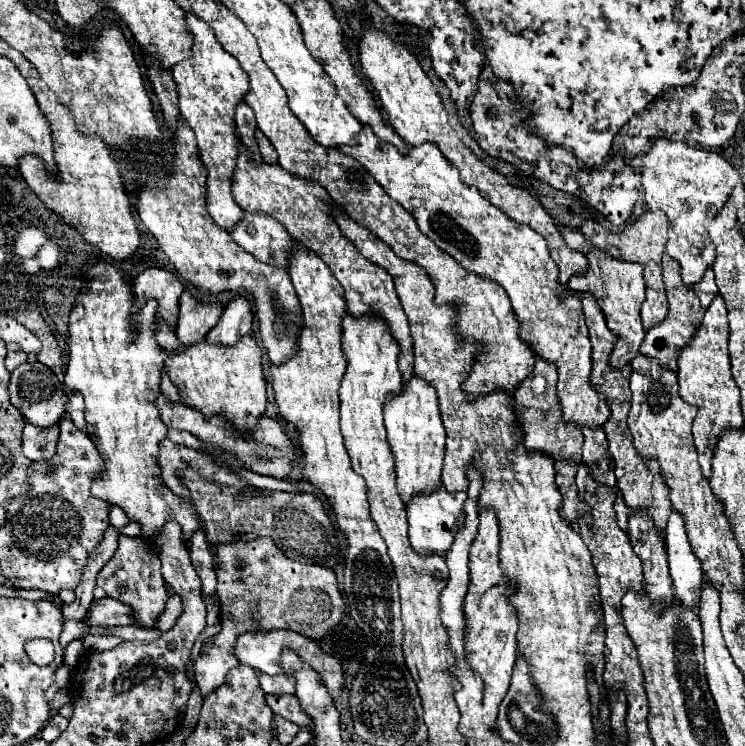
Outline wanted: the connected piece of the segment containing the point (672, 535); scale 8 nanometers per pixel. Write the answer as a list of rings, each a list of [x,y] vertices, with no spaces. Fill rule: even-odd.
[[[672,509],[668,525],[666,525],[666,551],[668,551],[668,565],[674,583],[676,597],[690,609],[696,609],[700,601],[700,587],[702,587],[702,567],[696,559],[692,545],[688,543],[684,517]]]

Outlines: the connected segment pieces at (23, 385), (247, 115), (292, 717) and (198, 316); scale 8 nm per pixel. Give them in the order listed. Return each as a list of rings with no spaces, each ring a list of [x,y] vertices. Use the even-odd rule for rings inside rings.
[[[40,361],[36,363],[22,363],[20,367],[16,367],[12,371],[12,377],[10,377],[10,385],[8,385],[8,391],[10,391],[10,403],[20,409],[20,413],[24,415],[24,419],[32,425],[38,425],[38,427],[50,427],[50,425],[56,425],[64,413],[64,405],[66,405],[66,393],[62,397],[62,385],[58,381],[58,377],[46,367],[42,365]]]
[[[238,103],[236,105],[236,129],[238,133],[242,135],[244,143],[250,147],[252,151],[252,157],[254,159],[262,159],[260,153],[258,153],[258,147],[256,147],[256,139],[254,139],[254,129],[256,129],[256,119],[254,119],[254,113],[252,109],[246,105],[246,103]]]
[[[266,695],[266,701],[270,703],[270,709],[278,715],[282,715],[288,721],[294,721],[300,727],[310,727],[312,717],[300,707],[300,699],[294,695]]]
[[[188,291],[180,297],[180,315],[176,333],[182,345],[194,345],[200,343],[208,331],[218,323],[220,315],[224,311],[222,303],[202,303],[194,299]]]

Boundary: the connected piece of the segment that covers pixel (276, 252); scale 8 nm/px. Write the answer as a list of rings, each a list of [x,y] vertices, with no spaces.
[[[244,211],[240,225],[232,227],[230,237],[256,259],[272,263],[276,267],[286,267],[288,251],[292,249],[292,239],[282,223],[264,213]]]

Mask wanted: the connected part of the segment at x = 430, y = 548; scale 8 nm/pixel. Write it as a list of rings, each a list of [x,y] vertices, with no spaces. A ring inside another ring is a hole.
[[[444,485],[436,487],[436,491],[430,493],[420,493],[414,495],[406,503],[408,511],[408,537],[410,543],[416,551],[424,553],[446,553],[448,547],[454,541],[454,533],[462,527],[464,521],[464,501],[466,501],[466,491],[446,491]]]

